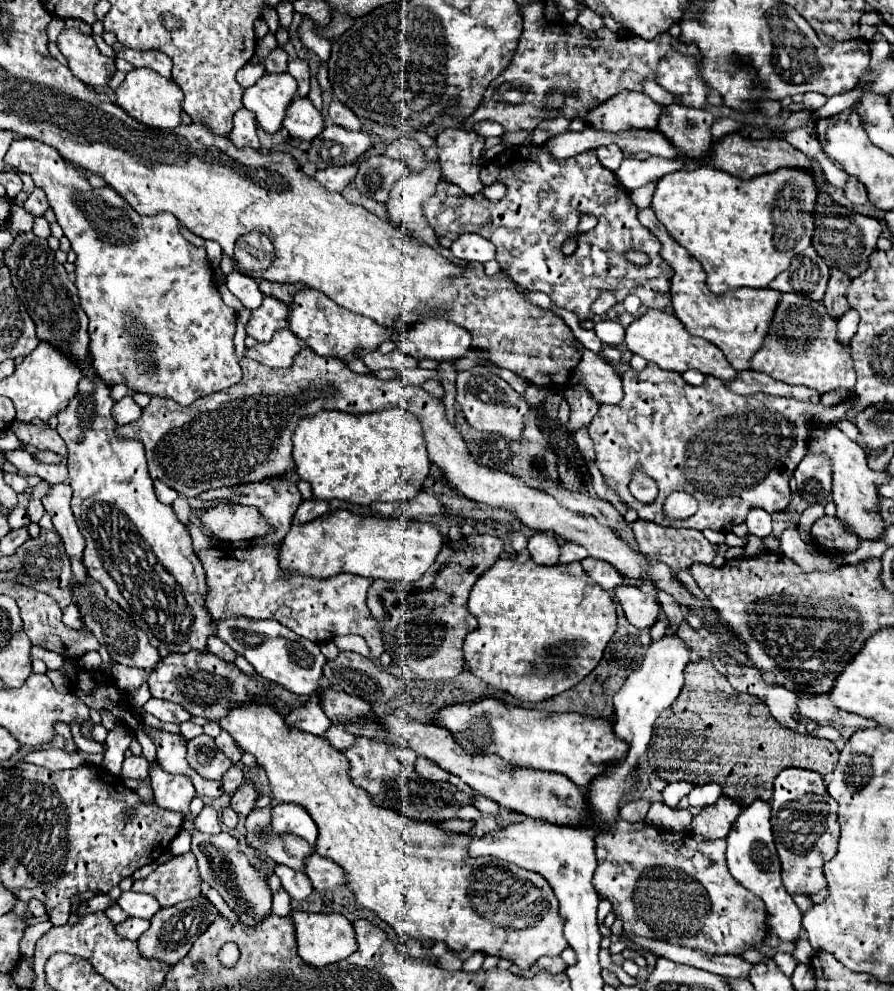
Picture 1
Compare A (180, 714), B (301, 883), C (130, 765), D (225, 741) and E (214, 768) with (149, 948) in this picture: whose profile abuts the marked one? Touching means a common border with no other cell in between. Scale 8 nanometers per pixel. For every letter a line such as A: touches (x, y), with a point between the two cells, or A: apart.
A: apart
B: apart
C: apart
D: apart
E: apart

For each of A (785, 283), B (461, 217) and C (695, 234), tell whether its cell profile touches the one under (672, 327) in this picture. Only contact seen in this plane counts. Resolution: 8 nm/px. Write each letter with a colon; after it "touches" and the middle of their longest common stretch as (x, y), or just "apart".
A: apart
B: touches (647, 310)
C: apart

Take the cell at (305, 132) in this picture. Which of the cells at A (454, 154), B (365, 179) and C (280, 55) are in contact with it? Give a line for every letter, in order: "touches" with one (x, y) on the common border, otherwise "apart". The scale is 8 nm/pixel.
A: apart
B: apart
C: apart

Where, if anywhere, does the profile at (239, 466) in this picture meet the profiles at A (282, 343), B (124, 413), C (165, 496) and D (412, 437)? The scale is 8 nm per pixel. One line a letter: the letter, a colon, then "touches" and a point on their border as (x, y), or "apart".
A: touches (274, 367)
B: touches (134, 420)
C: touches (168, 486)
D: touches (362, 413)

